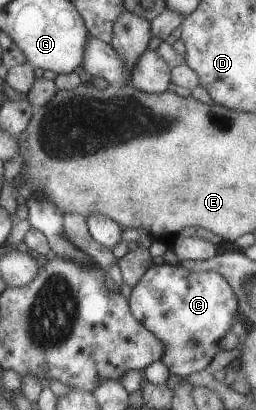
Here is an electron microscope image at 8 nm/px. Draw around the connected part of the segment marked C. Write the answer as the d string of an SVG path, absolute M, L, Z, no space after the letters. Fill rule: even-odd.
M168 262L161 266L153 264L150 270L142 275L140 282L132 289L129 306L134 318L164 344L164 356L161 361L168 366L171 374L183 378L206 369L214 356L220 352L219 343L238 320L239 313L236 294L221 274L214 271L192 272L185 266L171 265Z

